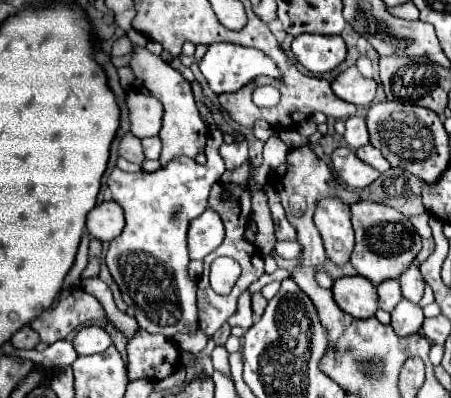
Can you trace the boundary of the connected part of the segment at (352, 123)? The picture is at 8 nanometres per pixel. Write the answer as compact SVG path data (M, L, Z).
M349 117L345 121L345 141L351 149L359 149L363 145L369 143L369 133L367 133L367 125L365 125L365 117Z

